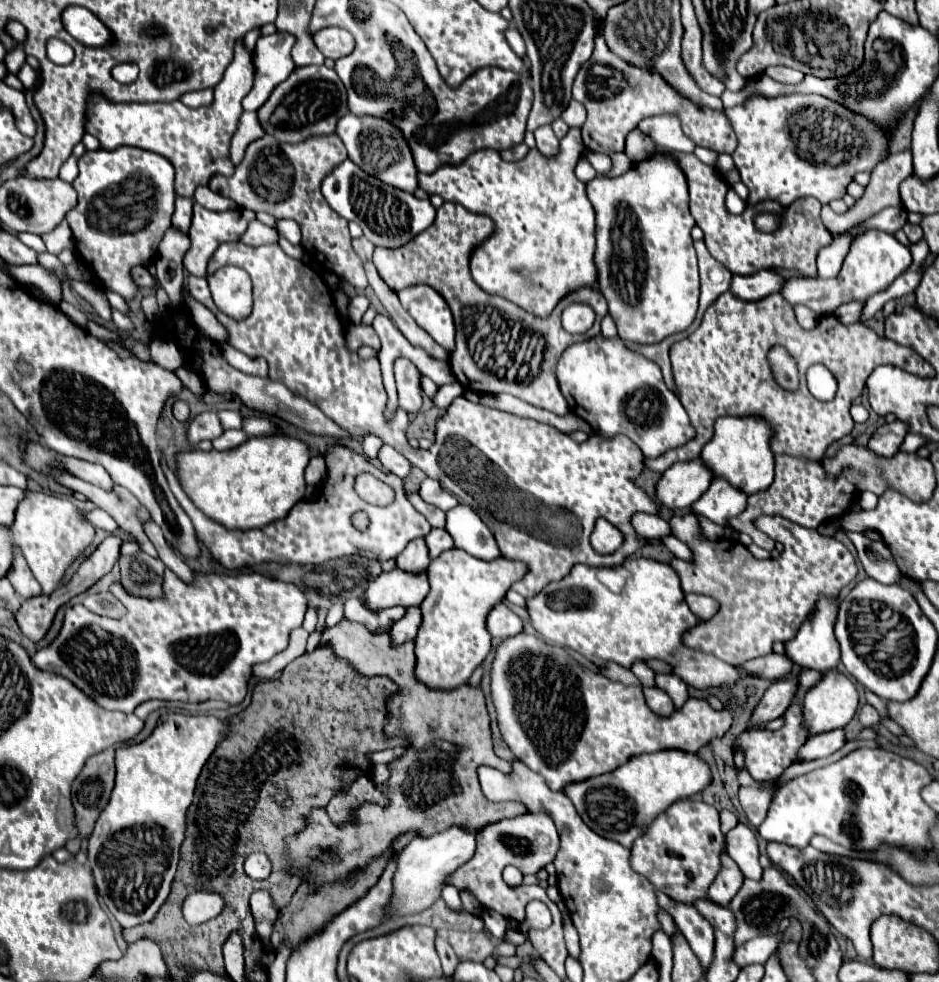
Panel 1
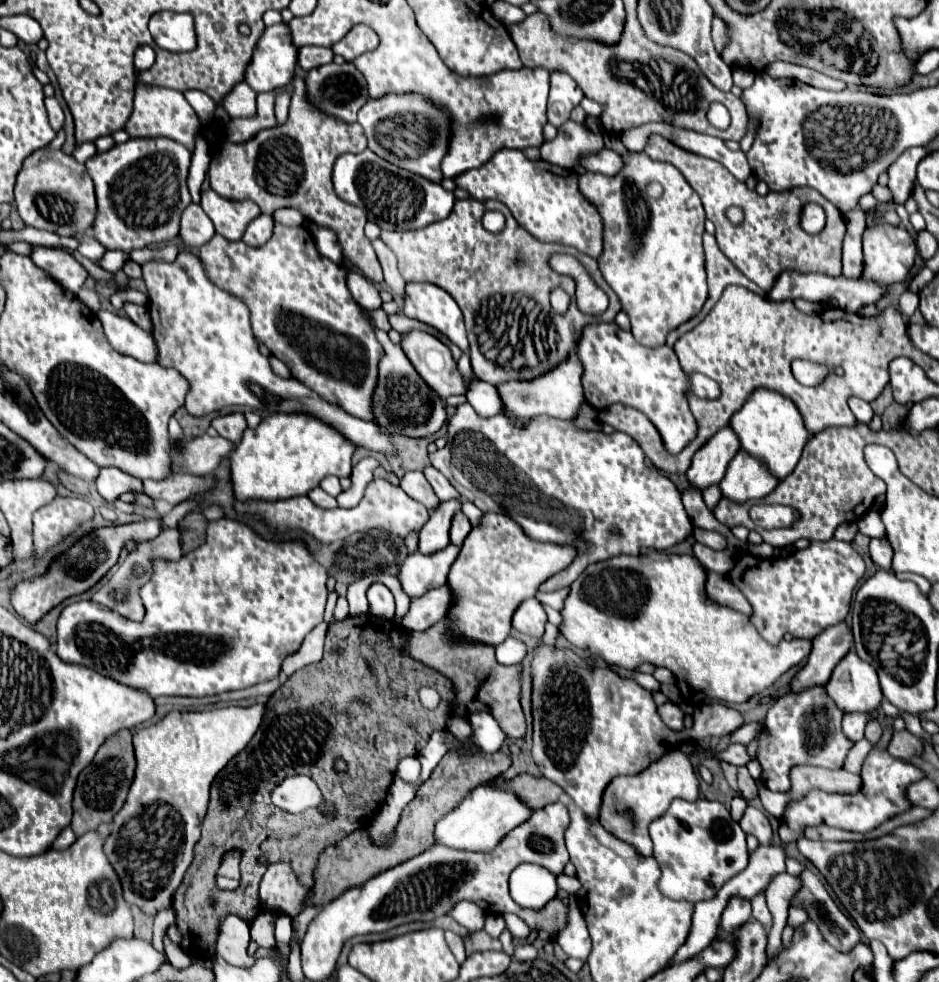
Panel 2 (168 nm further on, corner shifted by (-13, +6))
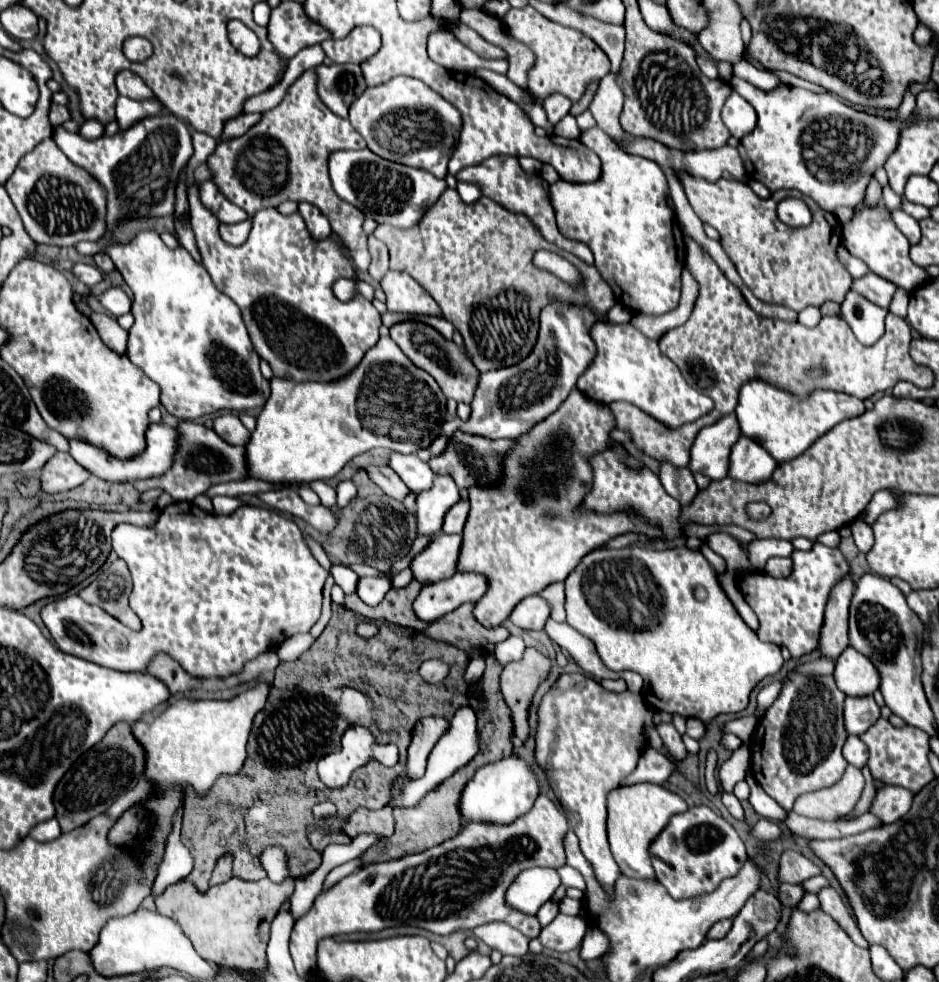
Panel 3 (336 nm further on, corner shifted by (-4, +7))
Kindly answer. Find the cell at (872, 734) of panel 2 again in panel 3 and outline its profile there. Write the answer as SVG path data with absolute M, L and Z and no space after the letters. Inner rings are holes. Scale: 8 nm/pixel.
M859 736L847 738L847 744L843 746L843 754L845 754L847 762L857 768L863 768L867 764L867 746L863 744L863 740Z

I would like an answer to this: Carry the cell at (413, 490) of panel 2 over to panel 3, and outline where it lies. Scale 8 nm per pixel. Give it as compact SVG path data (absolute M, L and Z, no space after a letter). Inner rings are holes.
M367 466L365 470L369 472L371 480L373 480L375 484L379 484L381 490L383 490L387 496L391 496L391 498L395 498L395 500L399 500L399 502L403 502L405 496L411 492L411 490L403 484L403 480L399 480L399 474L395 474L389 466Z

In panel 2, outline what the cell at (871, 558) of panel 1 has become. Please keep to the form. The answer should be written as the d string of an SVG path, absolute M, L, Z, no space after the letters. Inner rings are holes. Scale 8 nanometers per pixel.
M872 539L870 541L870 557L882 569L890 569L890 563L892 563L892 547L888 545L886 539Z

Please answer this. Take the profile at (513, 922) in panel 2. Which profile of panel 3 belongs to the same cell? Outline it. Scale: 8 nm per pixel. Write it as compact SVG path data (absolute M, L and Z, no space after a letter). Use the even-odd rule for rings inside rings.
M559 912L555 920L541 930L537 940L549 950L569 952L579 948L585 932L587 932L587 922L581 916L569 916Z

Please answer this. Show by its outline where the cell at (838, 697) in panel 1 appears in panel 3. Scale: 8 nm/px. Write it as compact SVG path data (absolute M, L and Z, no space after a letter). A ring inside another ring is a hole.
M851 646L835 660L833 676L837 688L845 696L863 698L871 696L879 688L879 674L875 666Z

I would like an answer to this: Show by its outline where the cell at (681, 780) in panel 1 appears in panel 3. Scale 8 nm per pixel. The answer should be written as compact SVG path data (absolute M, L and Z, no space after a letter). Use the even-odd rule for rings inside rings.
M645 782L645 784L613 788L607 796L607 812L609 812L607 836L609 836L613 858L621 868L621 874L631 878L655 878L653 866L647 854L647 846L663 830L663 826L669 822L673 814L679 814L685 810L687 810L685 800L679 794L659 784Z

